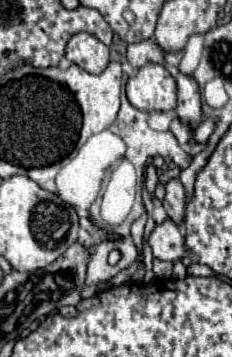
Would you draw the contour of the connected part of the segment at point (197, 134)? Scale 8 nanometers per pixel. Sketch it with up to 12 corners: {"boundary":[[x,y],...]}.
{"boundary":[[206,118],[196,130],[194,140],[206,142],[216,128],[214,118]]}

